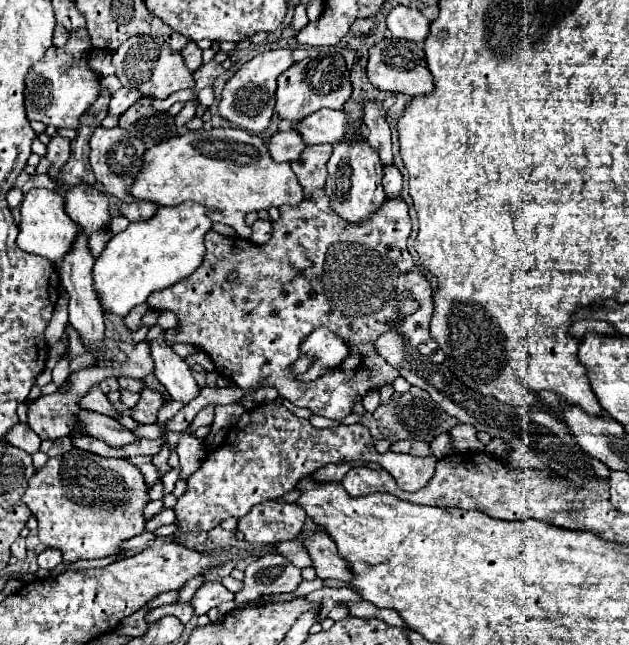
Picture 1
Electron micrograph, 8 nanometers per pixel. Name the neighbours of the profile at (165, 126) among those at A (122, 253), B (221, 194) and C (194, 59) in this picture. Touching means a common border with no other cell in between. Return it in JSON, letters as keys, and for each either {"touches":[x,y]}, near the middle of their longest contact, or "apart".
{"A":"apart","B":{"touches":[164,141]},"C":"apart"}

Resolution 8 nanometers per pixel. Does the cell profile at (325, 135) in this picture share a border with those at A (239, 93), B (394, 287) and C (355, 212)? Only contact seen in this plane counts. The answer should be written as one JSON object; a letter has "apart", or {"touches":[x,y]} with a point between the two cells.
{"A":"apart","B":{"touches":[320,143]},"C":{"touches":[341,140]}}

